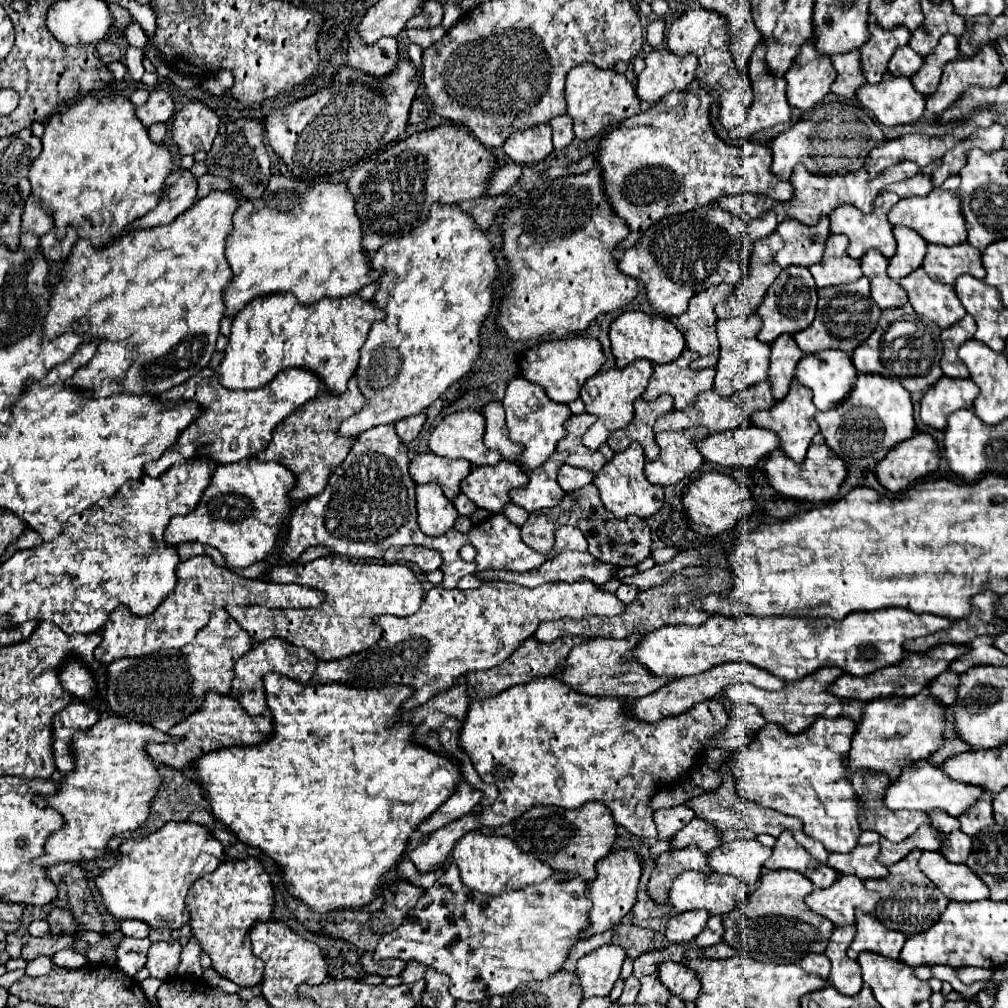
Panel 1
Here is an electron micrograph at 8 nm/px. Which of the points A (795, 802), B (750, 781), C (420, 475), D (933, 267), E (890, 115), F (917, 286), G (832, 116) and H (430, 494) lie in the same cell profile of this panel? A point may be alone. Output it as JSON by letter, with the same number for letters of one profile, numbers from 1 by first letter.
{"A":1,"B":1,"C":2,"D":3,"E":4,"F":5,"G":6,"H":7}

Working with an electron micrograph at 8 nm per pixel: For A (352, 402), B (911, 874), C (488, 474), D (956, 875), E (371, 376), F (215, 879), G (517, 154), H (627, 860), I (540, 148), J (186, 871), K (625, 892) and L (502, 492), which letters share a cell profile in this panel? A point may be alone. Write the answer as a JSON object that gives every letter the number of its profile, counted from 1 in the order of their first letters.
{"A":1,"B":2,"C":3,"D":4,"E":5,"F":6,"G":7,"H":8,"I":7,"J":9,"K":8,"L":3}

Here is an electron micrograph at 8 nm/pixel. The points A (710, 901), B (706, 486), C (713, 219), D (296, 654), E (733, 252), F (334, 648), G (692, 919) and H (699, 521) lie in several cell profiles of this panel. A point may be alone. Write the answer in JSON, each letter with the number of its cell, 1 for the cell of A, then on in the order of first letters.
{"A":1,"B":2,"C":3,"D":4,"E":3,"F":5,"G":6,"H":2}

